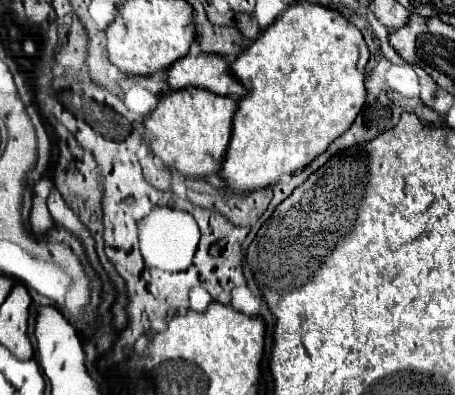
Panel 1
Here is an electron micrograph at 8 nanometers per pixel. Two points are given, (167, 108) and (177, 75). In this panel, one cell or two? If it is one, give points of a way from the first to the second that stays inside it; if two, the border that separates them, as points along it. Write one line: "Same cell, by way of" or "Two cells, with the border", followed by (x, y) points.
Two cells, with the border (168, 89), (203, 88), (214, 94), (231, 96), (238, 99)

